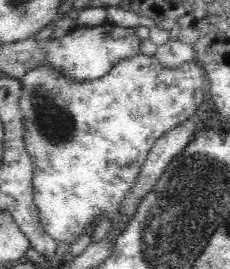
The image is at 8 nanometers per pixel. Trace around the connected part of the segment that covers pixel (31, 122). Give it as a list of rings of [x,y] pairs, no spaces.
[[[138,53],[96,80],[74,80],[44,62],[26,72],[20,86],[24,142],[33,164],[34,204],[44,230],[55,241],[71,245],[80,240],[91,221],[100,220],[104,214],[111,221],[118,216],[122,198],[134,186],[155,140],[194,116],[203,103],[204,72],[194,61],[166,68],[155,56]]]

